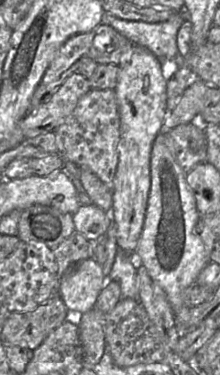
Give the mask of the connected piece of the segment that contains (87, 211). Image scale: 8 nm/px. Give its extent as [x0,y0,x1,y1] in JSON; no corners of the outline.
[72,204,112,243]

